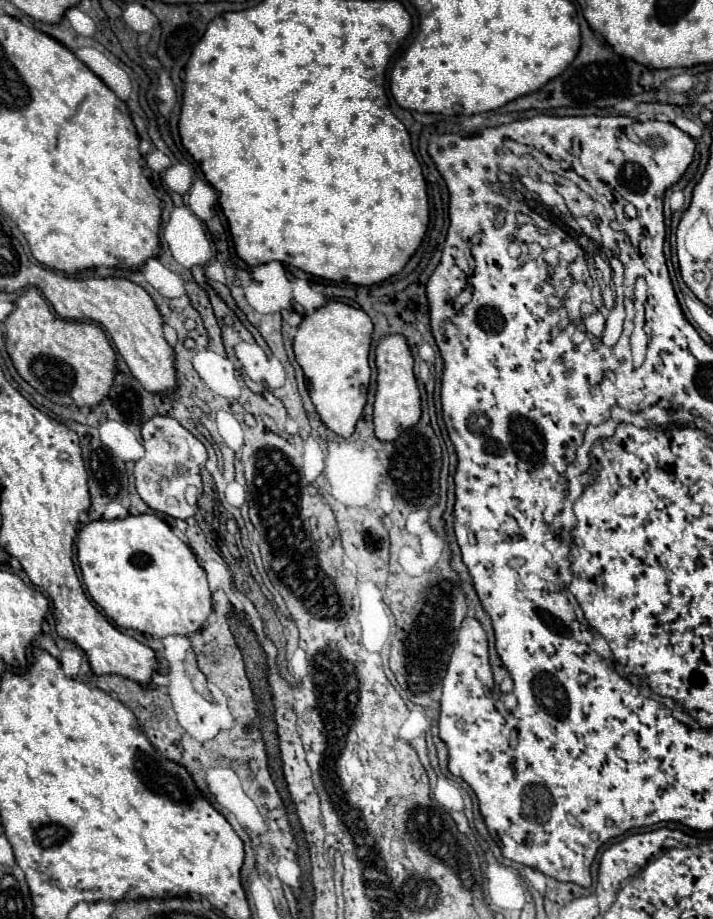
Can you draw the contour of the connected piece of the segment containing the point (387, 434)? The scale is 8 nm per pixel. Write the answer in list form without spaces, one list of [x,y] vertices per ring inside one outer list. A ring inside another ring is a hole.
[[[390,334],[382,338],[376,346],[376,396],[374,396],[374,434],[382,442],[394,442],[402,430],[414,426],[420,420],[420,392],[414,378],[414,360],[406,338],[400,334]]]

